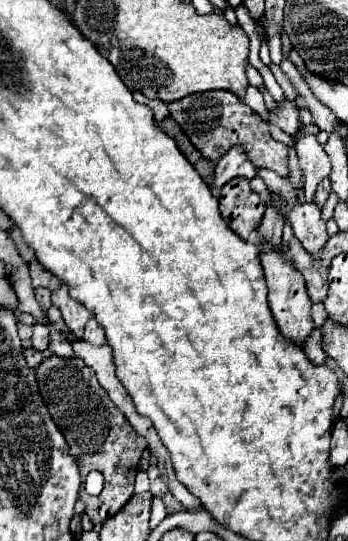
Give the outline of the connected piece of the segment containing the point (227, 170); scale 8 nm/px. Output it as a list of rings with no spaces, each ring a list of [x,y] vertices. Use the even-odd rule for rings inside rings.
[[[230,148],[216,164],[214,168],[214,188],[222,188],[226,182],[232,178],[254,178],[256,176],[256,166],[250,164],[242,148]]]

